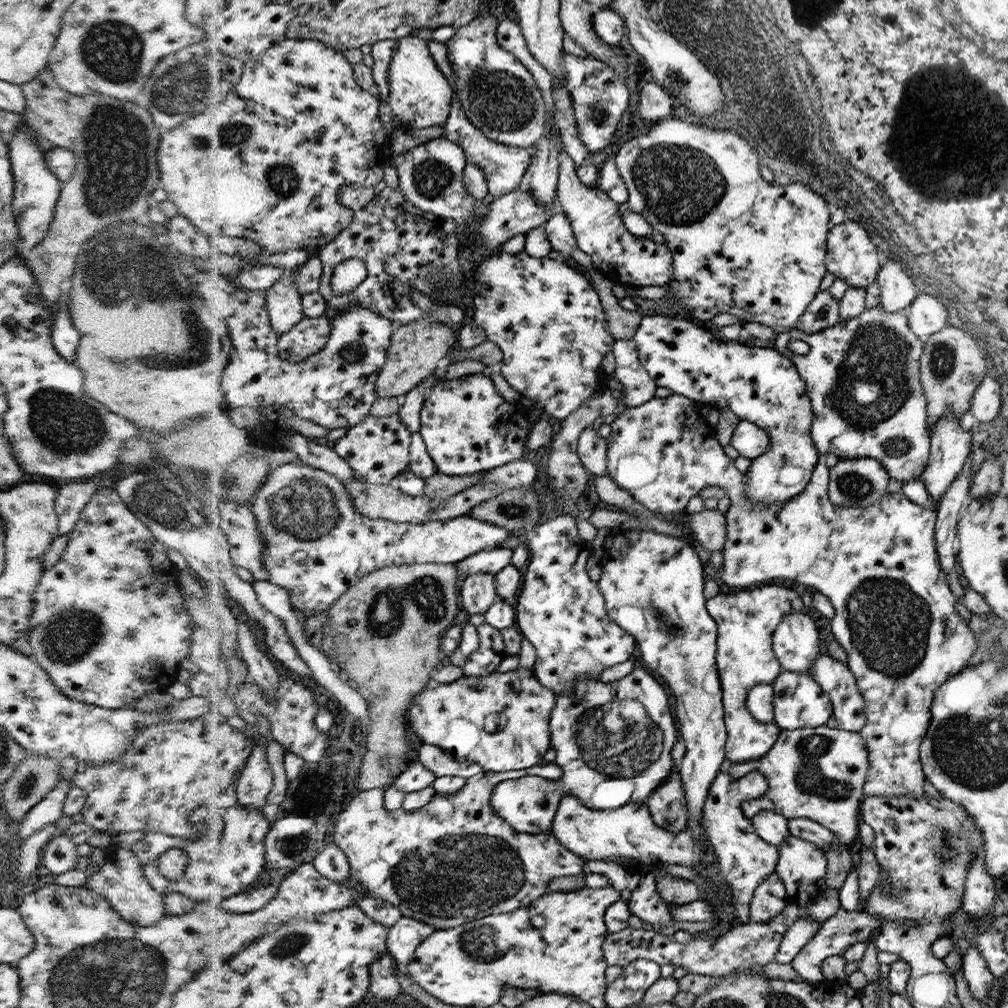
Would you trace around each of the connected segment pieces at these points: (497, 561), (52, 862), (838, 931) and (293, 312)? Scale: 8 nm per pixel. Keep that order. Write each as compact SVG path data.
M498 547L490 551L482 551L474 554L473 557L466 558L458 564L462 578L484 572L484 574L496 575L504 566L512 563L512 550Z
M57 832L55 836L43 846L41 864L54 874L62 874L76 868L78 858L77 845L72 836L64 832Z
M842 907L838 908L836 914L825 920L819 931L804 945L804 948L796 955L791 962L794 970L808 984L817 985L818 982L824 980L821 973L821 964L830 954L843 955L849 946L854 943L864 941L868 942L873 939L881 929L881 918L877 914L868 914L864 910L846 911Z
M300 267L286 273L277 285L265 292L275 331L280 336L289 333L307 317L303 294L295 283L298 269Z

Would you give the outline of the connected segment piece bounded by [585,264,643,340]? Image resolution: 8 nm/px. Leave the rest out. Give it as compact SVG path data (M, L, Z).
M593 264L593 269L585 270L590 277L592 286L598 292L606 313L608 330L615 340L632 339L643 316L636 311L626 310L620 307L618 299L614 295L614 284Z

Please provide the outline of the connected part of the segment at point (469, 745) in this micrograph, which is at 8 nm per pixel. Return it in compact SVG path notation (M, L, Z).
M533 669L496 670L476 678L462 675L454 684L433 684L420 696L408 710L409 736L418 736L423 743L441 746L458 759L479 764L484 771L508 772L536 766L551 748L550 722L556 696L536 678Z

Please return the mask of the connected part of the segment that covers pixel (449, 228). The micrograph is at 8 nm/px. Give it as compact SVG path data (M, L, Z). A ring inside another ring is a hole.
M380 182L370 188L362 185L346 185L341 194L342 203L355 214L352 226L343 230L321 251L325 262L320 292L329 302L333 313L345 312L350 305L369 306L378 314L387 316L396 326L424 318L426 312L412 300L412 288L417 288L440 304L441 296L433 285L433 276L439 272L457 288L465 282L462 264L458 261L460 243L459 226L454 219L428 213L414 205L402 194L402 188L392 188L388 182ZM350 259L362 259L369 268L369 277L348 294L336 294L333 280L340 264Z

